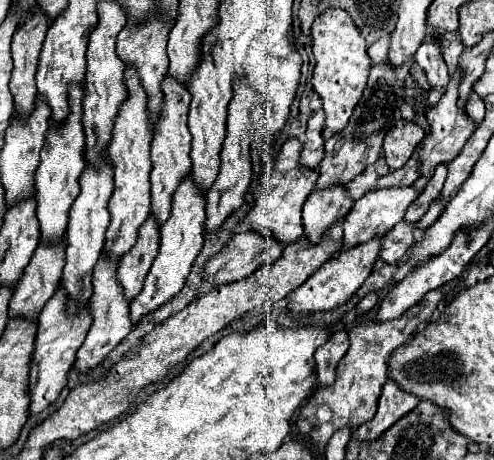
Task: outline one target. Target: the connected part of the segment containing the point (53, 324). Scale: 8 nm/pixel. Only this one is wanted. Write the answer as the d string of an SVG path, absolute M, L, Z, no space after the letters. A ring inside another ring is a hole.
M58 288L54 300L42 308L42 316L38 316L38 332L34 338L34 352L30 362L30 416L38 416L44 412L62 392L68 382L68 370L76 360L76 352L84 342L84 336L92 324L88 310L84 308L80 314L68 316L64 312L64 296L62 288Z

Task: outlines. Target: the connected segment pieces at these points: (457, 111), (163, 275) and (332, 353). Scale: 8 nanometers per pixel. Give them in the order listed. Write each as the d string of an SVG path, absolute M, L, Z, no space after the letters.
M458 70L456 74L452 74L448 86L446 86L446 92L444 96L440 98L440 102L436 106L430 106L424 110L430 126L432 126L432 132L424 138L422 142L422 148L420 148L420 156L422 156L422 176L430 178L434 174L434 168L442 162L450 162L454 160L462 146L466 144L466 140L472 136L472 132L476 130L476 124L474 120L468 116L468 112L464 108L458 106L458 86L462 82L462 70Z
M182 180L182 184L178 186L178 190L174 192L172 198L172 216L168 218L168 222L160 228L160 250L158 256L152 262L152 268L144 280L144 288L140 292L138 298L132 300L130 304L130 320L136 326L146 314L154 312L154 308L160 308L162 304L166 304L168 300L172 300L184 286L192 264L196 260L196 256L202 250L202 232L204 232L204 194L198 192L192 184L192 180Z
M338 330L332 334L332 338L316 350L314 358L316 358L316 374L318 374L318 386L330 386L334 382L334 374L336 374L336 366L340 362L340 358L346 354L348 350L348 332L346 330Z

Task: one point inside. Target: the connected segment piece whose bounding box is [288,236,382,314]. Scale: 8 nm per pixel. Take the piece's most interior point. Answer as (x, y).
(339, 278)

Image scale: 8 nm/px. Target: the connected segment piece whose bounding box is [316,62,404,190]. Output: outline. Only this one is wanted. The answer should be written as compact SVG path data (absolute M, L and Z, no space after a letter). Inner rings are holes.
M382 62L372 66L368 76L368 88L364 90L364 96L354 108L354 114L350 118L350 124L340 132L338 136L332 136L326 140L326 156L318 166L320 178L316 184L316 190L328 188L332 184L346 184L358 174L366 170L366 166L374 164L382 152L382 140L384 134L394 126L396 120L400 120L400 106L404 102L404 90L400 80L396 78L396 68L390 62Z

